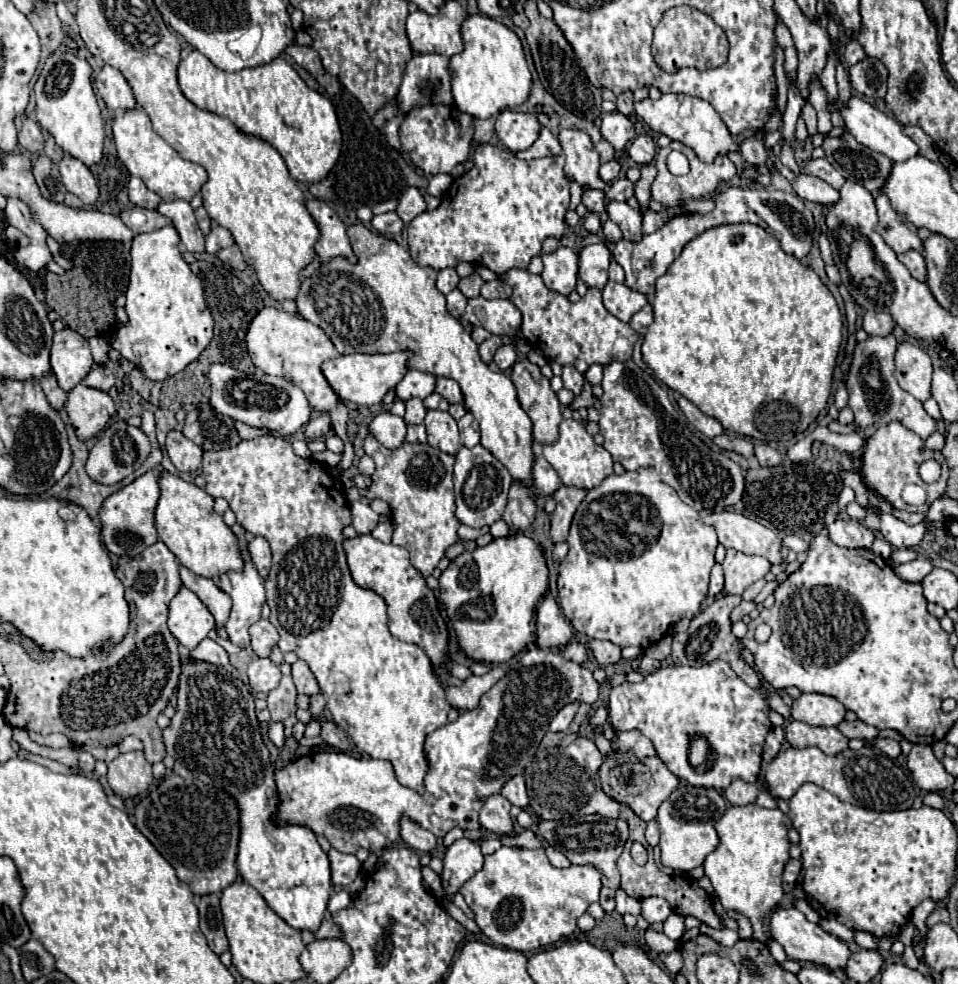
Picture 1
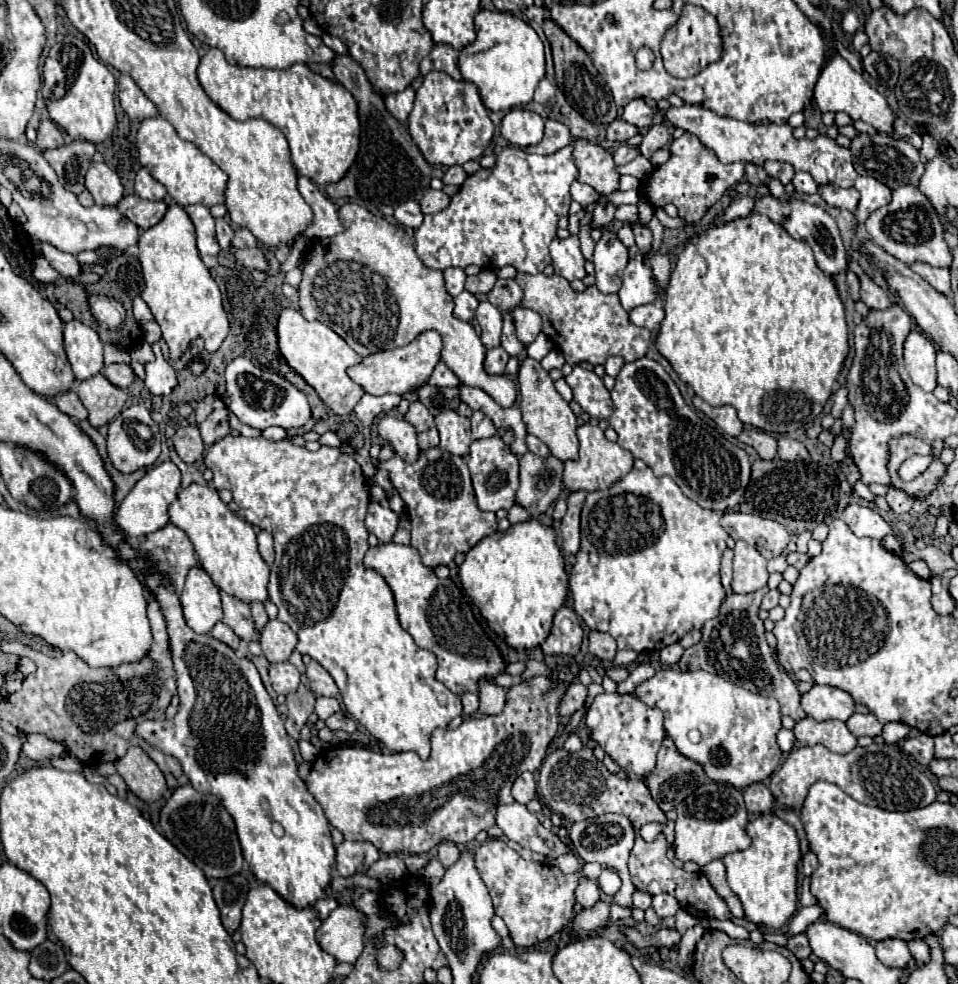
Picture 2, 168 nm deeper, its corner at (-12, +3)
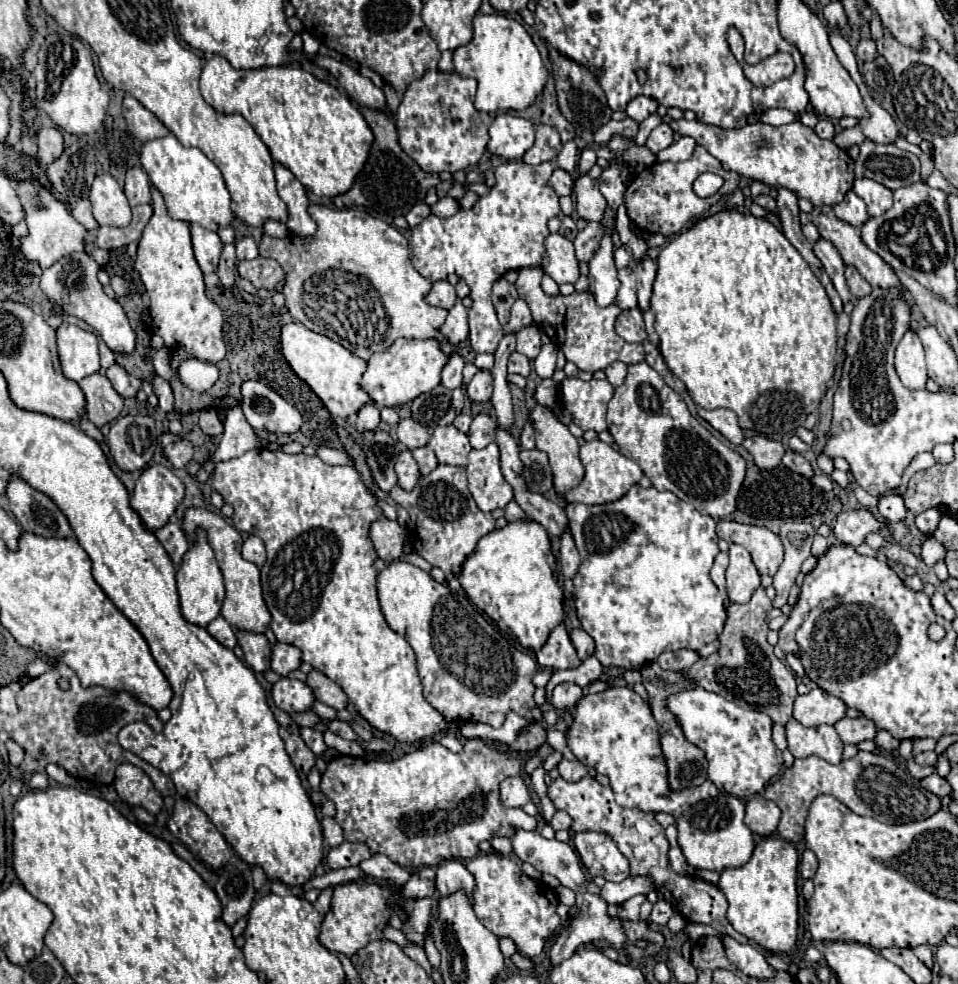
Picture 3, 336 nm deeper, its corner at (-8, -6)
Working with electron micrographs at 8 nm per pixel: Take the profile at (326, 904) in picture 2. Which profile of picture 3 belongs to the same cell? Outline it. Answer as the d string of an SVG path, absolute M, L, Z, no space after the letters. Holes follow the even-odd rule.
M328 887L328 889L324 889L324 891L320 893L318 901L314 903L314 909L316 909L320 915L324 915L324 913L330 909L330 899L332 899L332 889Z

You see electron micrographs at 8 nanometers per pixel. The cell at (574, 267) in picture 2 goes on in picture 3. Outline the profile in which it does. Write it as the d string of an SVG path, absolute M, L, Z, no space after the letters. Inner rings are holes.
M552 233L546 237L546 255L544 255L544 273L550 275L558 285L562 283L576 283L578 273L578 259L574 255L574 245L566 237Z

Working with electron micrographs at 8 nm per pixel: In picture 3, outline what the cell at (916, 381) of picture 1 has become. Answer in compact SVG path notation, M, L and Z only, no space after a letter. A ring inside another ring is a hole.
M908 331L896 347L896 373L900 381L910 389L924 389L928 375L926 375L926 359L924 347L914 331Z

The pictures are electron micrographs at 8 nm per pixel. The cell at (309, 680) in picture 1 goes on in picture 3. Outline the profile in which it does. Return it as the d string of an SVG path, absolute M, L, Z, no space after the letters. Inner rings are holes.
M310 671L306 683L314 691L314 697L318 701L322 701L322 703L326 703L328 707L334 707L334 709L346 707L348 701L346 701L344 691L334 681L330 681L326 675L322 675L320 671Z

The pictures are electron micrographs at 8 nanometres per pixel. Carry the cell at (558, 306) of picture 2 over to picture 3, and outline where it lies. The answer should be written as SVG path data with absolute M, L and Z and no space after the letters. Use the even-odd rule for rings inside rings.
M520 269L518 281L514 283L514 287L516 287L520 299L528 303L534 323L542 329L550 327L554 331L552 339L554 339L556 347L560 347L564 351L568 361L576 363L578 369L590 371L590 373L606 369L612 361L622 361L626 365L644 361L646 353L644 353L642 343L628 343L616 335L614 323L616 323L616 317L620 315L620 309L616 305L598 307L594 295L590 291L572 293L568 297L546 295L540 287L540 275L542 275L542 269Z

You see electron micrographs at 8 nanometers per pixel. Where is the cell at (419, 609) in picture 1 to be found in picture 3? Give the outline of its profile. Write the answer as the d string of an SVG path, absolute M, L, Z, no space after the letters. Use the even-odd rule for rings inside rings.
M402 559L386 563L386 569L378 573L378 599L390 629L400 633L416 653L426 701L448 721L480 721L492 727L500 727L508 711L516 711L528 721L540 719L542 711L532 699L536 687L530 681L538 667L536 661L520 649L512 647L506 637L500 637L494 623L484 617L484 613L480 613L470 601L460 601L448 585L434 581L428 573Z

